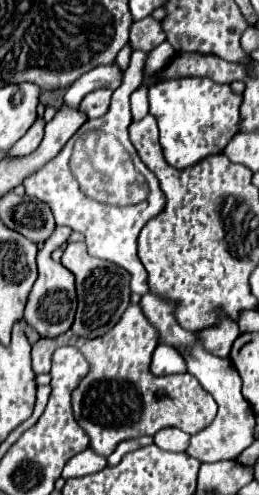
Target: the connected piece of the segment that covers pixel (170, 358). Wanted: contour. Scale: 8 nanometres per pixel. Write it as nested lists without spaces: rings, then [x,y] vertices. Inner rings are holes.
[[[159,344],[153,352],[153,358],[151,358],[151,372],[155,376],[185,372],[185,362],[173,348]]]

